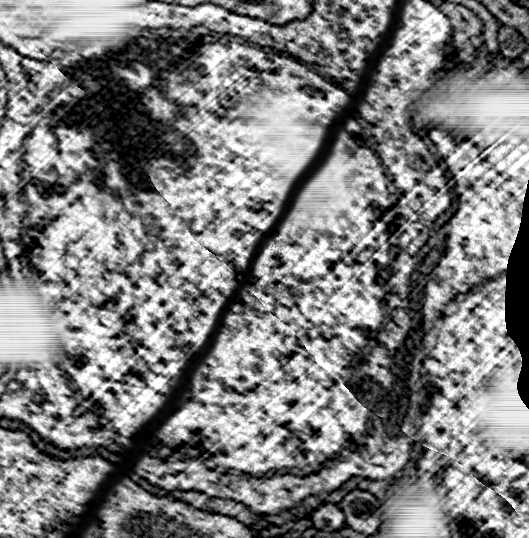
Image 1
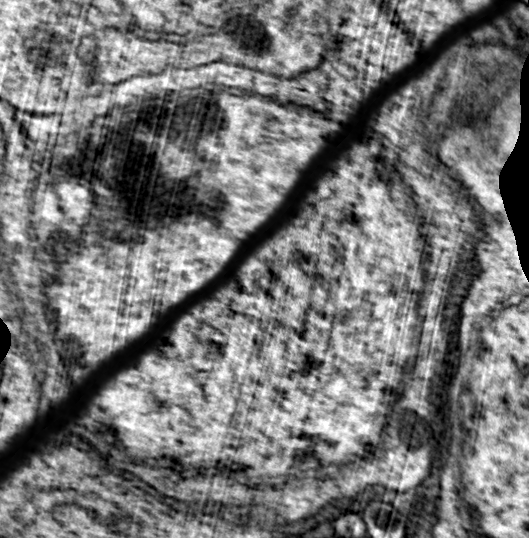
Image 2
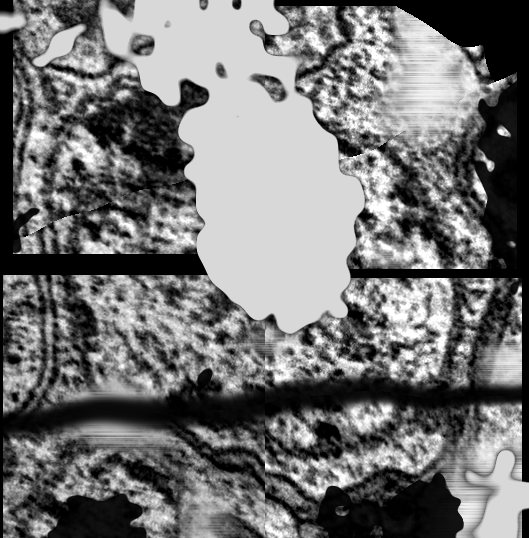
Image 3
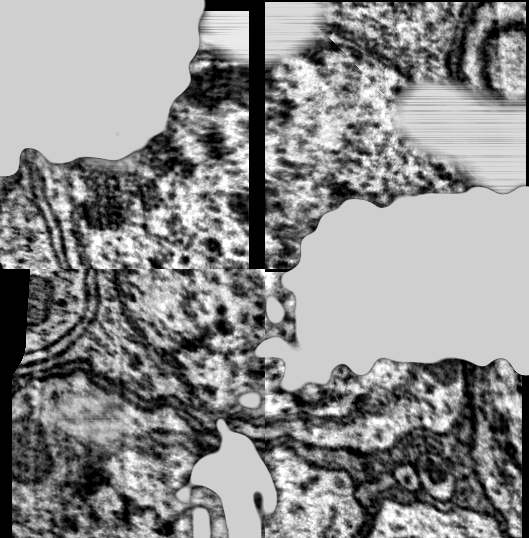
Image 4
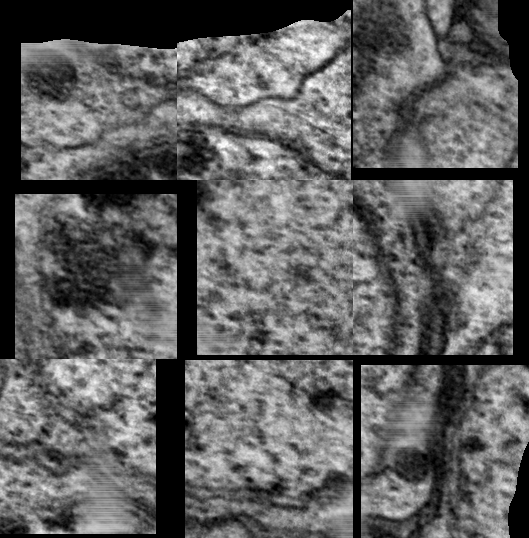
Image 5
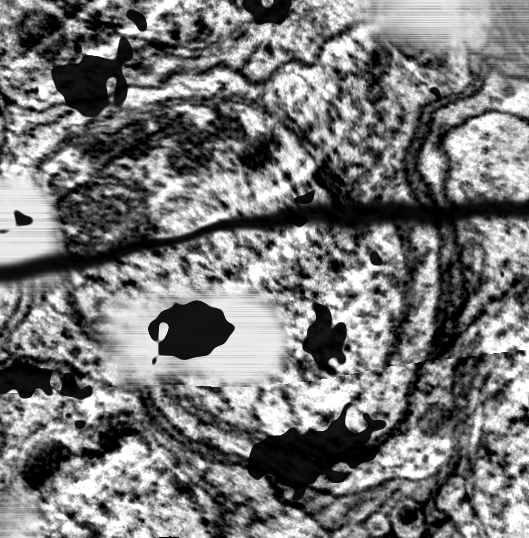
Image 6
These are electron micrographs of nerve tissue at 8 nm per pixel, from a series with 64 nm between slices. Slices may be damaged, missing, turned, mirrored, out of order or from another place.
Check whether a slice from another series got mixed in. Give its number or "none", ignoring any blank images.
none

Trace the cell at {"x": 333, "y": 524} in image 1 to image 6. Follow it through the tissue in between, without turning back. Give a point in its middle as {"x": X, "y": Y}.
{"x": 379, "y": 527}

